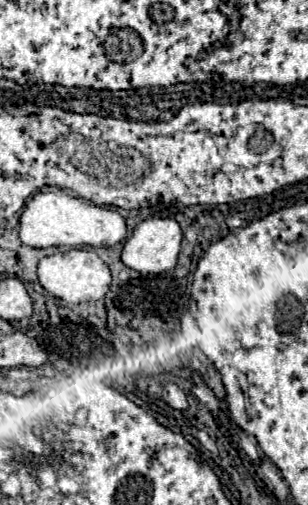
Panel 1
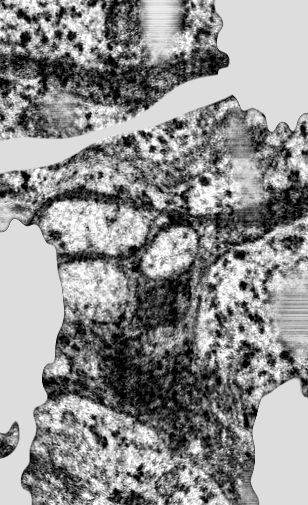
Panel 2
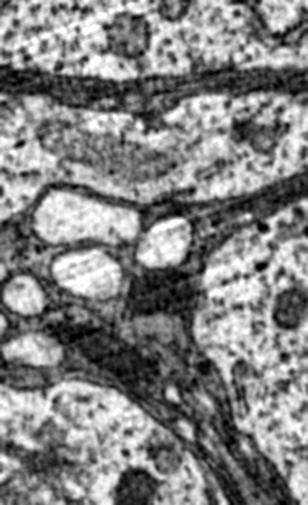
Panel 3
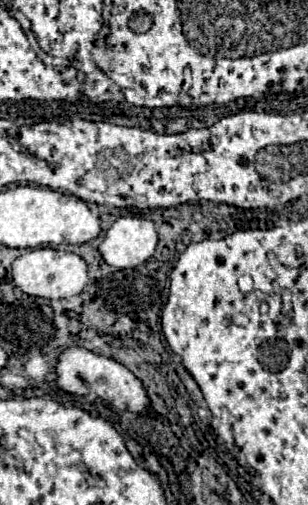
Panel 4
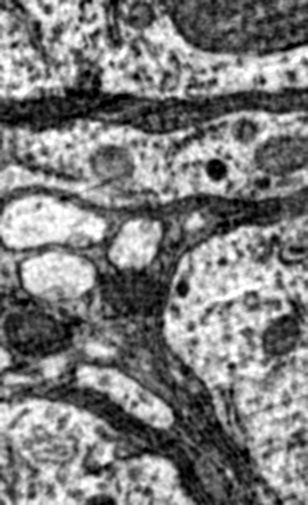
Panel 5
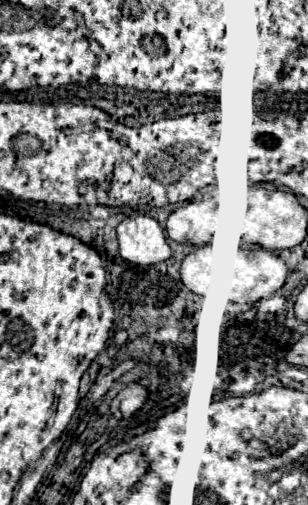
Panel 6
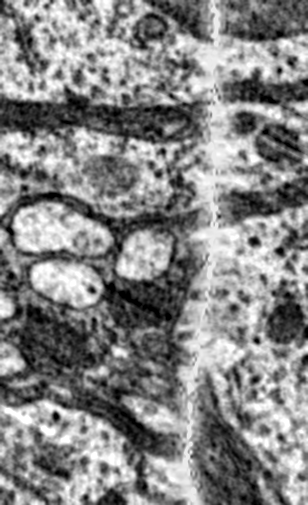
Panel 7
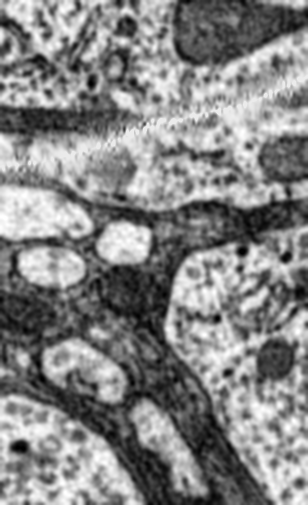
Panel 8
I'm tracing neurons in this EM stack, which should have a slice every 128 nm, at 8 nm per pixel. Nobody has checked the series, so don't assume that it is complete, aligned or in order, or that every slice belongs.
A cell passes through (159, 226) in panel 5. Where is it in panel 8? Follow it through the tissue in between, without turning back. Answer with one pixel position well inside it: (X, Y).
(123, 244)

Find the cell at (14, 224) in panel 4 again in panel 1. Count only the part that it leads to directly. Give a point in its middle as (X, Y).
(53, 219)

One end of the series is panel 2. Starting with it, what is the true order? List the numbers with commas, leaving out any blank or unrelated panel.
2, 3, 1, 6, 7, 5, 4, 8

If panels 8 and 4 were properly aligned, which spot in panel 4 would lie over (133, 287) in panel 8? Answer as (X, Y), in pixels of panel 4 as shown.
(129, 290)

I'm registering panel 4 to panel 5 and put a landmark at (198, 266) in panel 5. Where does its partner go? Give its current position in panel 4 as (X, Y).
(203, 264)

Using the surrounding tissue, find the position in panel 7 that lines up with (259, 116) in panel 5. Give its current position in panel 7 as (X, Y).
(255, 108)

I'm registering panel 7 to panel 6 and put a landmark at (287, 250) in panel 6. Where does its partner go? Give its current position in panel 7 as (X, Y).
(36, 255)

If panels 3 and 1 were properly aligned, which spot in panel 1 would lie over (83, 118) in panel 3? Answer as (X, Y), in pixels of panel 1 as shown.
(78, 121)

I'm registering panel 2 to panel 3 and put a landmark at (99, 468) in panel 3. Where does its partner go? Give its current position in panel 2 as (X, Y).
(103, 493)

